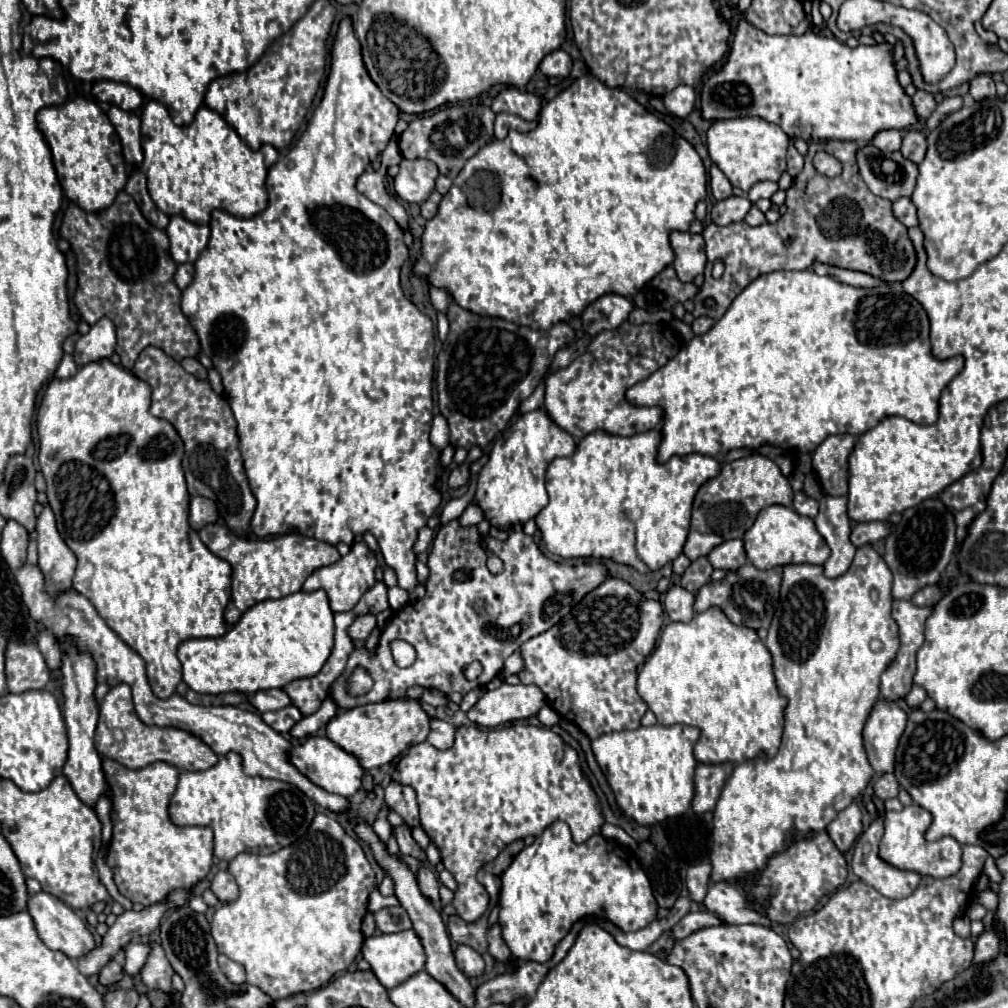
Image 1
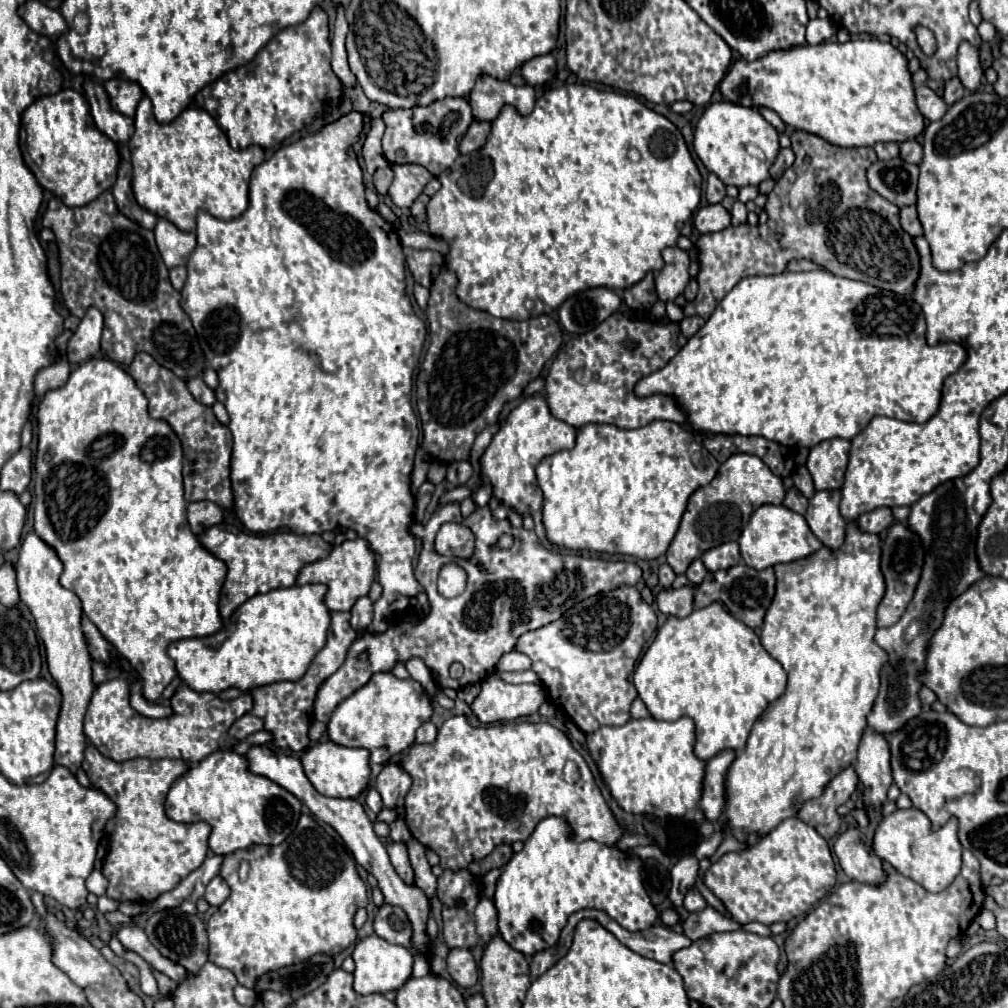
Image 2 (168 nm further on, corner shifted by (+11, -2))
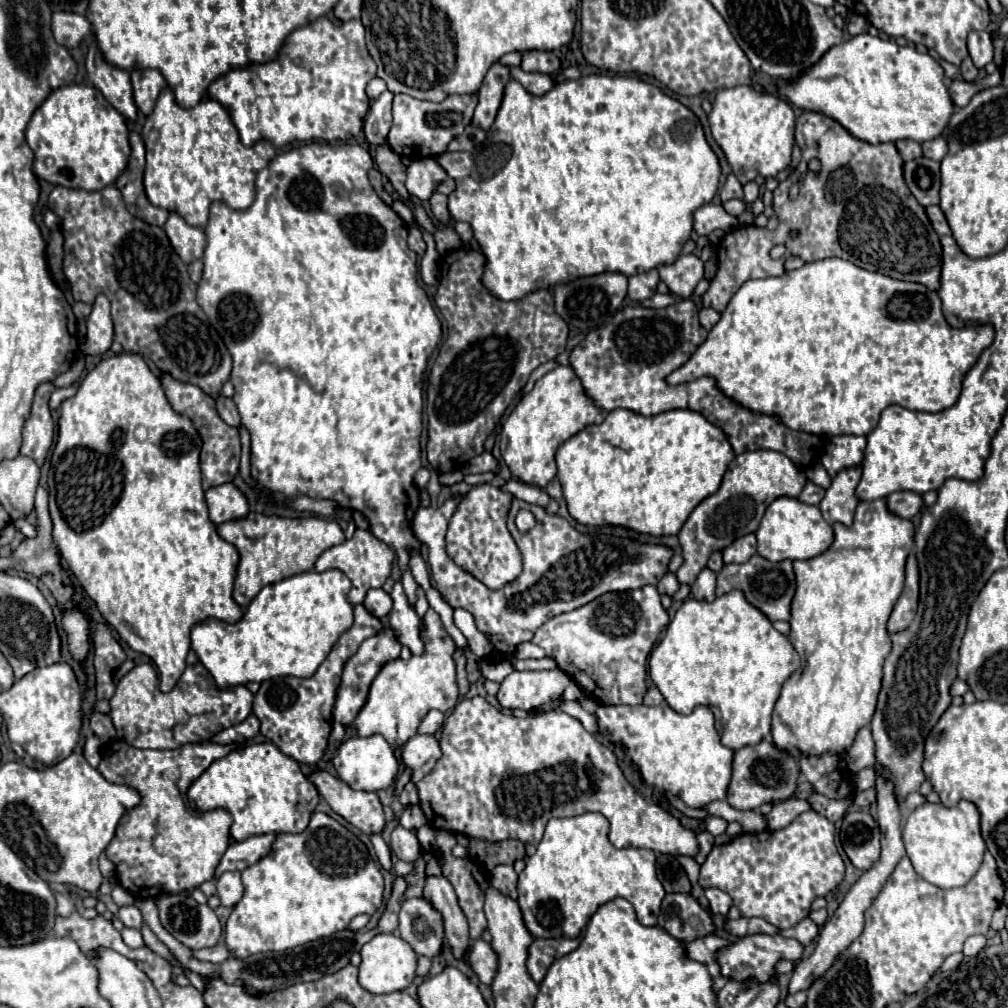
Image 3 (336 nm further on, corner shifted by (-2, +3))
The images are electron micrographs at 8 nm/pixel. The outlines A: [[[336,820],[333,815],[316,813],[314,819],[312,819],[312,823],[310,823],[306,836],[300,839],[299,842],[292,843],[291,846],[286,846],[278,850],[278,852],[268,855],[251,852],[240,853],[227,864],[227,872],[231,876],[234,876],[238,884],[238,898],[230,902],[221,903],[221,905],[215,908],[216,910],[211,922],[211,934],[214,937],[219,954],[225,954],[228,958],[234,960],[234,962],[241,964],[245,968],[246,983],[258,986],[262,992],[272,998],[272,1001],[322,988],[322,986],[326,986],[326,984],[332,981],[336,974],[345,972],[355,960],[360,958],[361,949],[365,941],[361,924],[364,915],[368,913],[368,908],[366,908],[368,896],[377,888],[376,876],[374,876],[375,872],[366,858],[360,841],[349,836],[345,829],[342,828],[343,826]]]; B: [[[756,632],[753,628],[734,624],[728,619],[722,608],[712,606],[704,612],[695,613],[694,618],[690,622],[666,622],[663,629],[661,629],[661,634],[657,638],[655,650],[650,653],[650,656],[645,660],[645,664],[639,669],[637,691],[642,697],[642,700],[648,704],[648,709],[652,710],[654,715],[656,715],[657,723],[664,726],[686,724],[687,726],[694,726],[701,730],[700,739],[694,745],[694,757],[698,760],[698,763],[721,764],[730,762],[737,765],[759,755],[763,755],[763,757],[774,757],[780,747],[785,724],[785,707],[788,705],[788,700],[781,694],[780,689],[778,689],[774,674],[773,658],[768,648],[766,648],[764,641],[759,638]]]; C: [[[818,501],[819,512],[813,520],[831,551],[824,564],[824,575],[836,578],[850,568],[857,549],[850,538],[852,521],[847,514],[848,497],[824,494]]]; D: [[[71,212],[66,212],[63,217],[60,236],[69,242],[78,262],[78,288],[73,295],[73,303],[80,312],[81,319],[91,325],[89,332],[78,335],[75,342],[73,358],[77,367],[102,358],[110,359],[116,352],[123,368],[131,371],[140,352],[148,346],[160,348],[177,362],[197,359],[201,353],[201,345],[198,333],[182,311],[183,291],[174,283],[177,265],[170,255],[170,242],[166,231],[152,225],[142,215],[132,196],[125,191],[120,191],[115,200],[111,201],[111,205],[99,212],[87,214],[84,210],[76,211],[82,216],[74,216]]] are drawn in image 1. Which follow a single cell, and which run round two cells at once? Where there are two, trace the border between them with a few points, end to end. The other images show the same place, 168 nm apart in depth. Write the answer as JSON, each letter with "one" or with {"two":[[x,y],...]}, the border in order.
{"A":"one","B":"one","C":"one","D":{"two":[[91,325],[100,317],[107,316],[109,318],[114,325],[115,351]]}}

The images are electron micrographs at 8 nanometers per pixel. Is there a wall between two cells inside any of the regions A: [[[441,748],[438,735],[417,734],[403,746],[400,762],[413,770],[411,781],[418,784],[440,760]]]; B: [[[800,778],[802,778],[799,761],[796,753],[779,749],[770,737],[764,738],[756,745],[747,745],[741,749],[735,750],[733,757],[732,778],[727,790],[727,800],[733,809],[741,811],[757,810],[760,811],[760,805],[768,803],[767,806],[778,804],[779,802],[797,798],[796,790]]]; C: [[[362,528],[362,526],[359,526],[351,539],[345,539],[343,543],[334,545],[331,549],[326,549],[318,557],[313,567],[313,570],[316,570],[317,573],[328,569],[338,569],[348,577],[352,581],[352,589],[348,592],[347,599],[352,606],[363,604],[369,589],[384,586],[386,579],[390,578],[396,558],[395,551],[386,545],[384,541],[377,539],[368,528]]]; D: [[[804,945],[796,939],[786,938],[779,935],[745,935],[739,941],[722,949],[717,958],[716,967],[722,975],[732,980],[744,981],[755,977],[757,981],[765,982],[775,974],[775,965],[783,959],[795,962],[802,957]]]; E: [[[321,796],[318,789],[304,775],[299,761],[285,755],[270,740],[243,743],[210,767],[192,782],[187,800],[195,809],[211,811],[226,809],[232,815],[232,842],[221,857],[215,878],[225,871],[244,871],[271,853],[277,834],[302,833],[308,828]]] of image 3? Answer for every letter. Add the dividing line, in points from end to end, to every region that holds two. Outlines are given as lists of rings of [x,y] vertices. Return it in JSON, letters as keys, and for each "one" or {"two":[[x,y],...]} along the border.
{"A":"one","B":"one","C":"one","D":"one","E":{"two":[[277,833],[267,832],[250,836],[244,840],[232,841]]}}

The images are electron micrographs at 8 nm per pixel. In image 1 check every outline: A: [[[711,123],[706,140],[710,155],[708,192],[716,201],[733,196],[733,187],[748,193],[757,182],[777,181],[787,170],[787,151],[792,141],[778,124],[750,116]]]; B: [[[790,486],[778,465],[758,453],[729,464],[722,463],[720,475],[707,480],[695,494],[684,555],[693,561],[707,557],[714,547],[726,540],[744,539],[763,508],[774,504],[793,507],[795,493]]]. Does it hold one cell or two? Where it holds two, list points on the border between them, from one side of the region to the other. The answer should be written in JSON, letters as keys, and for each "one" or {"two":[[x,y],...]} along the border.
{"A":{"two":[[710,164],[714,164],[721,171],[732,187]]},"B":"one"}

